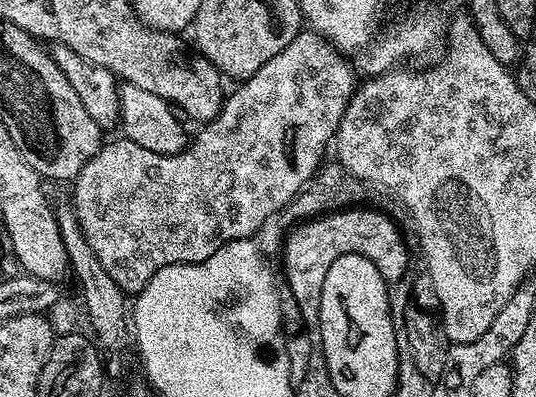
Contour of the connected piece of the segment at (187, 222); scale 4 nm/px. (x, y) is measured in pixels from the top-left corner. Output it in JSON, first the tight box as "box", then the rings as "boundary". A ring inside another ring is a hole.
{"box":[71,31,355,295],"boundary":[[[302,31],[295,35],[295,39],[291,39],[291,43],[287,43],[287,47],[283,47],[283,51],[279,51],[279,55],[275,55],[275,59],[267,59],[267,63],[263,63],[263,67],[259,67],[259,71],[255,71],[255,75],[240,82],[236,86],[237,90],[234,93],[232,90],[226,96],[219,116],[204,122],[198,128],[201,130],[198,131],[197,138],[194,141],[192,138],[186,144],[183,152],[175,155],[155,155],[155,151],[147,151],[147,147],[139,147],[139,143],[131,143],[124,139],[106,140],[100,151],[85,164],[83,171],[71,185],[73,188],[71,204],[73,212],[77,214],[79,227],[83,231],[83,239],[87,239],[87,247],[91,247],[91,251],[95,253],[95,259],[99,259],[103,271],[119,285],[126,295],[136,295],[143,291],[143,287],[147,287],[147,283],[156,273],[163,271],[163,267],[194,265],[215,255],[215,251],[219,251],[219,247],[223,247],[228,241],[244,241],[256,235],[263,227],[263,219],[267,219],[267,215],[271,215],[282,209],[287,203],[291,203],[291,199],[295,199],[297,192],[308,183],[311,175],[322,165],[324,157],[321,156],[325,153],[325,144],[328,141],[330,144],[334,140],[339,123],[355,92],[354,66],[351,61],[351,66],[349,66],[349,61],[350,58],[346,54],[339,53],[336,47],[324,37],[320,37],[312,31]]]}

